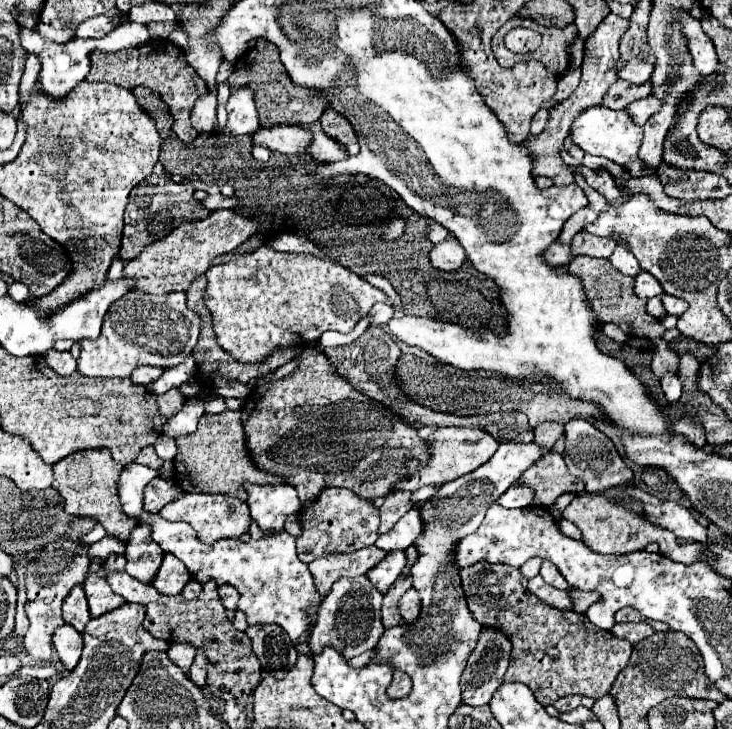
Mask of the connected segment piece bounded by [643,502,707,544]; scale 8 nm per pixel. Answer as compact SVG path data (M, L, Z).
M661 502L657 506L645 504L643 514L647 514L651 522L671 530L679 540L707 544L705 528L691 516L691 512L685 506L677 502Z

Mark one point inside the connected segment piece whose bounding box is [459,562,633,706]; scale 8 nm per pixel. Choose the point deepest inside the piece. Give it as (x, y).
(555, 652)

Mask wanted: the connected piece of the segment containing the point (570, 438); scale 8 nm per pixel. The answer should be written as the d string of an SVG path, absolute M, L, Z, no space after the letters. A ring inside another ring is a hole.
M583 418L569 420L565 424L565 440L567 440L565 452L563 452L565 464L571 474L579 476L585 482L585 492L597 494L633 480L633 470L623 462L615 444L603 432L599 432L591 422Z

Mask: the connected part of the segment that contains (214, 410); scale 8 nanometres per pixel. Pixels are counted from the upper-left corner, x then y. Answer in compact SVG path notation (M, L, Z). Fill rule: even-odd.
M218 396L204 402L205 412L209 414L219 414L226 409L225 398Z

